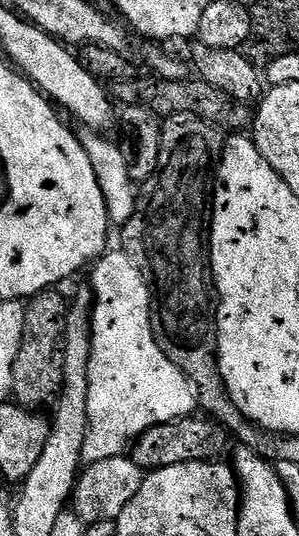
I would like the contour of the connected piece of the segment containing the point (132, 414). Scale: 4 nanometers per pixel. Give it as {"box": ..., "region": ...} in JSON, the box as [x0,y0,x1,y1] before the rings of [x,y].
{"box":[82,249,197,464],"region":[[[122,249],[113,250],[104,253],[90,271],[95,307],[92,305],[89,310],[88,431],[82,456],[87,464],[118,458],[149,428],[169,420],[190,418],[197,410],[190,380],[157,344],[151,327],[151,293],[141,272],[137,272],[137,264]]]}

